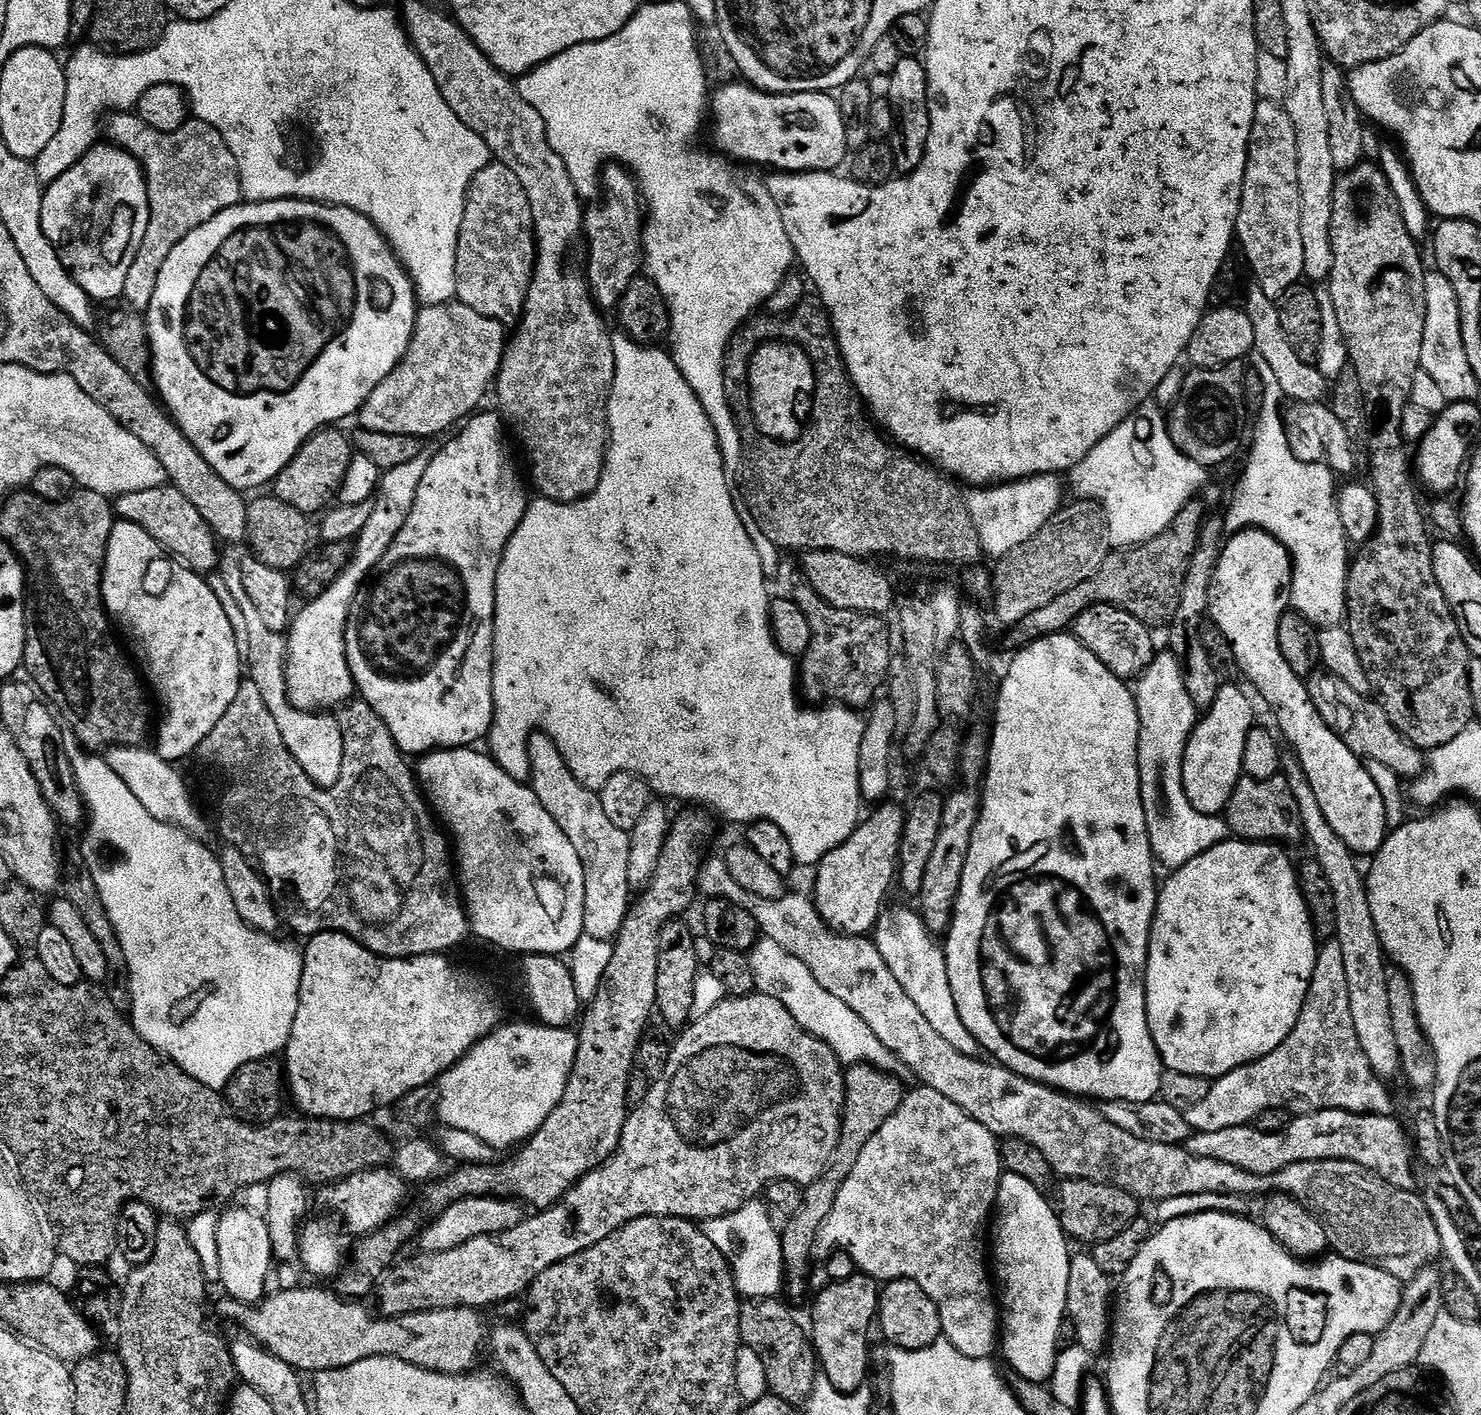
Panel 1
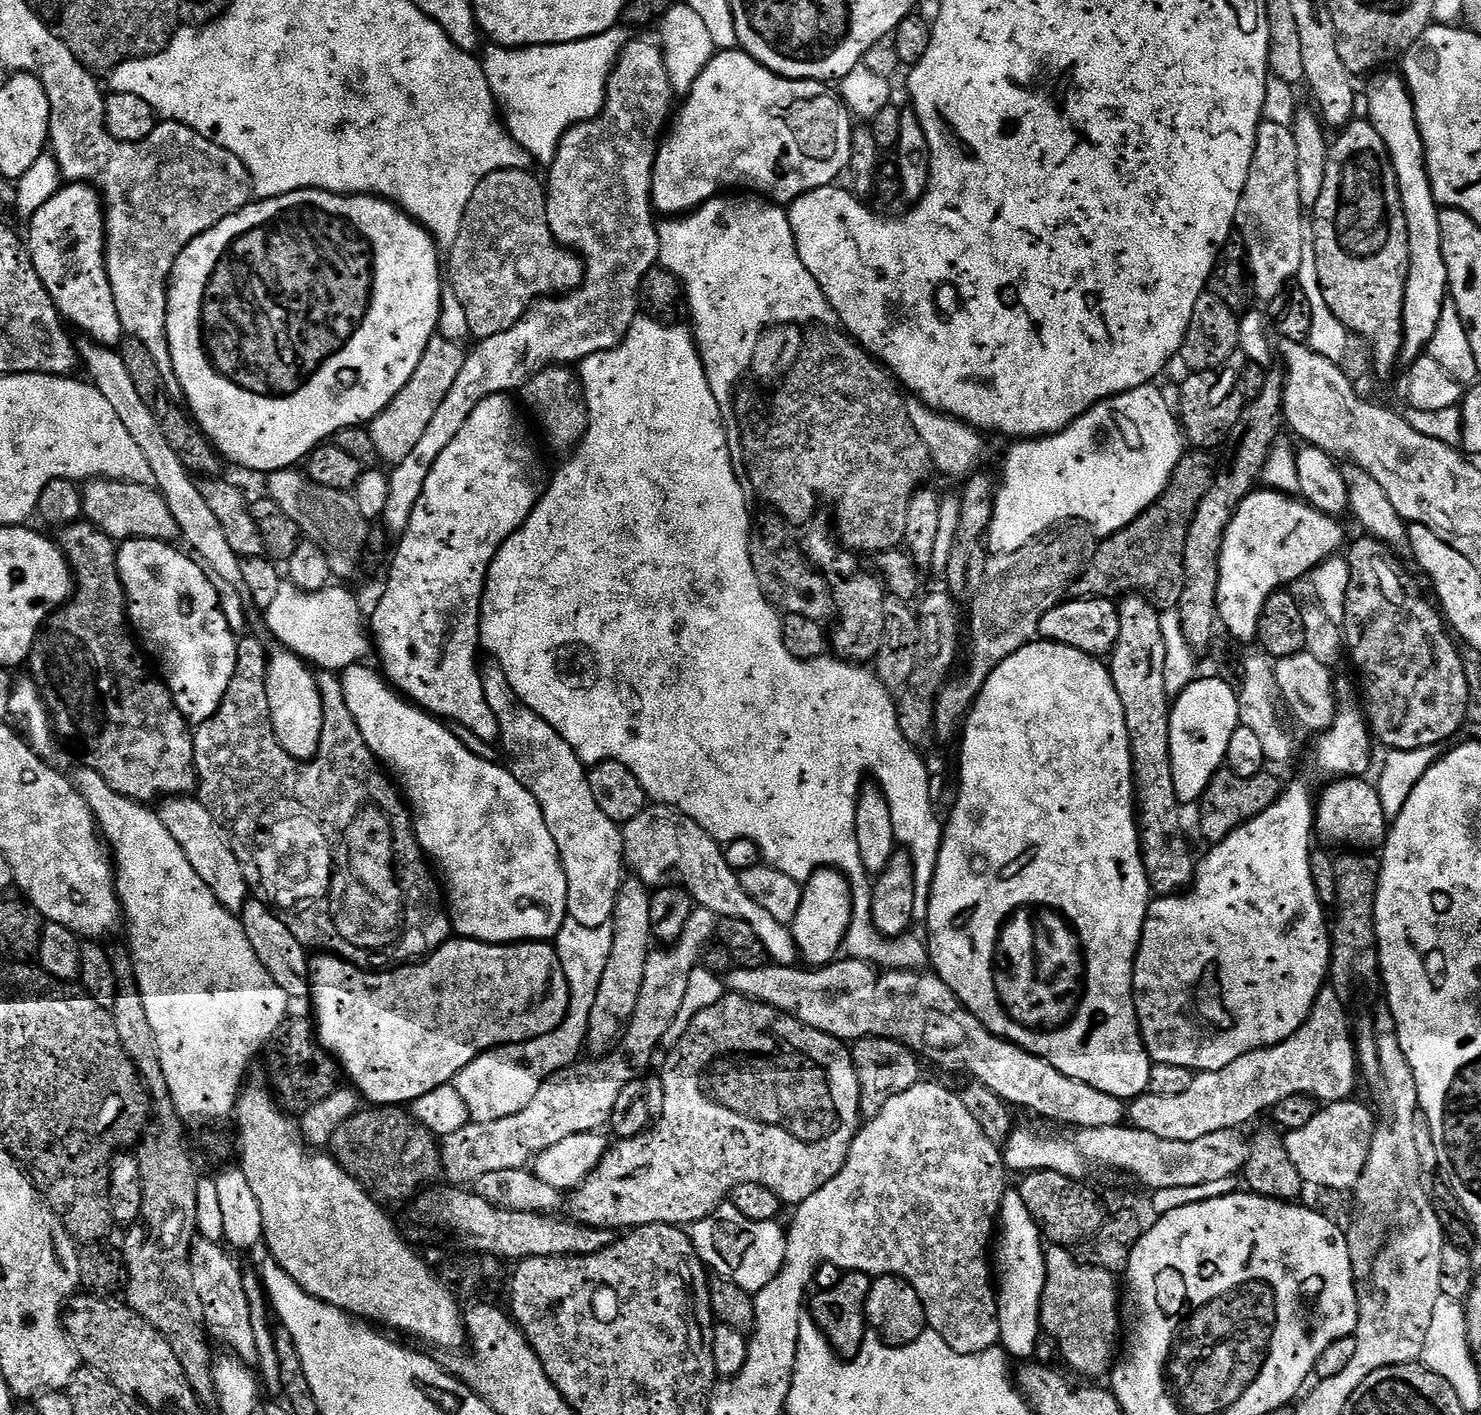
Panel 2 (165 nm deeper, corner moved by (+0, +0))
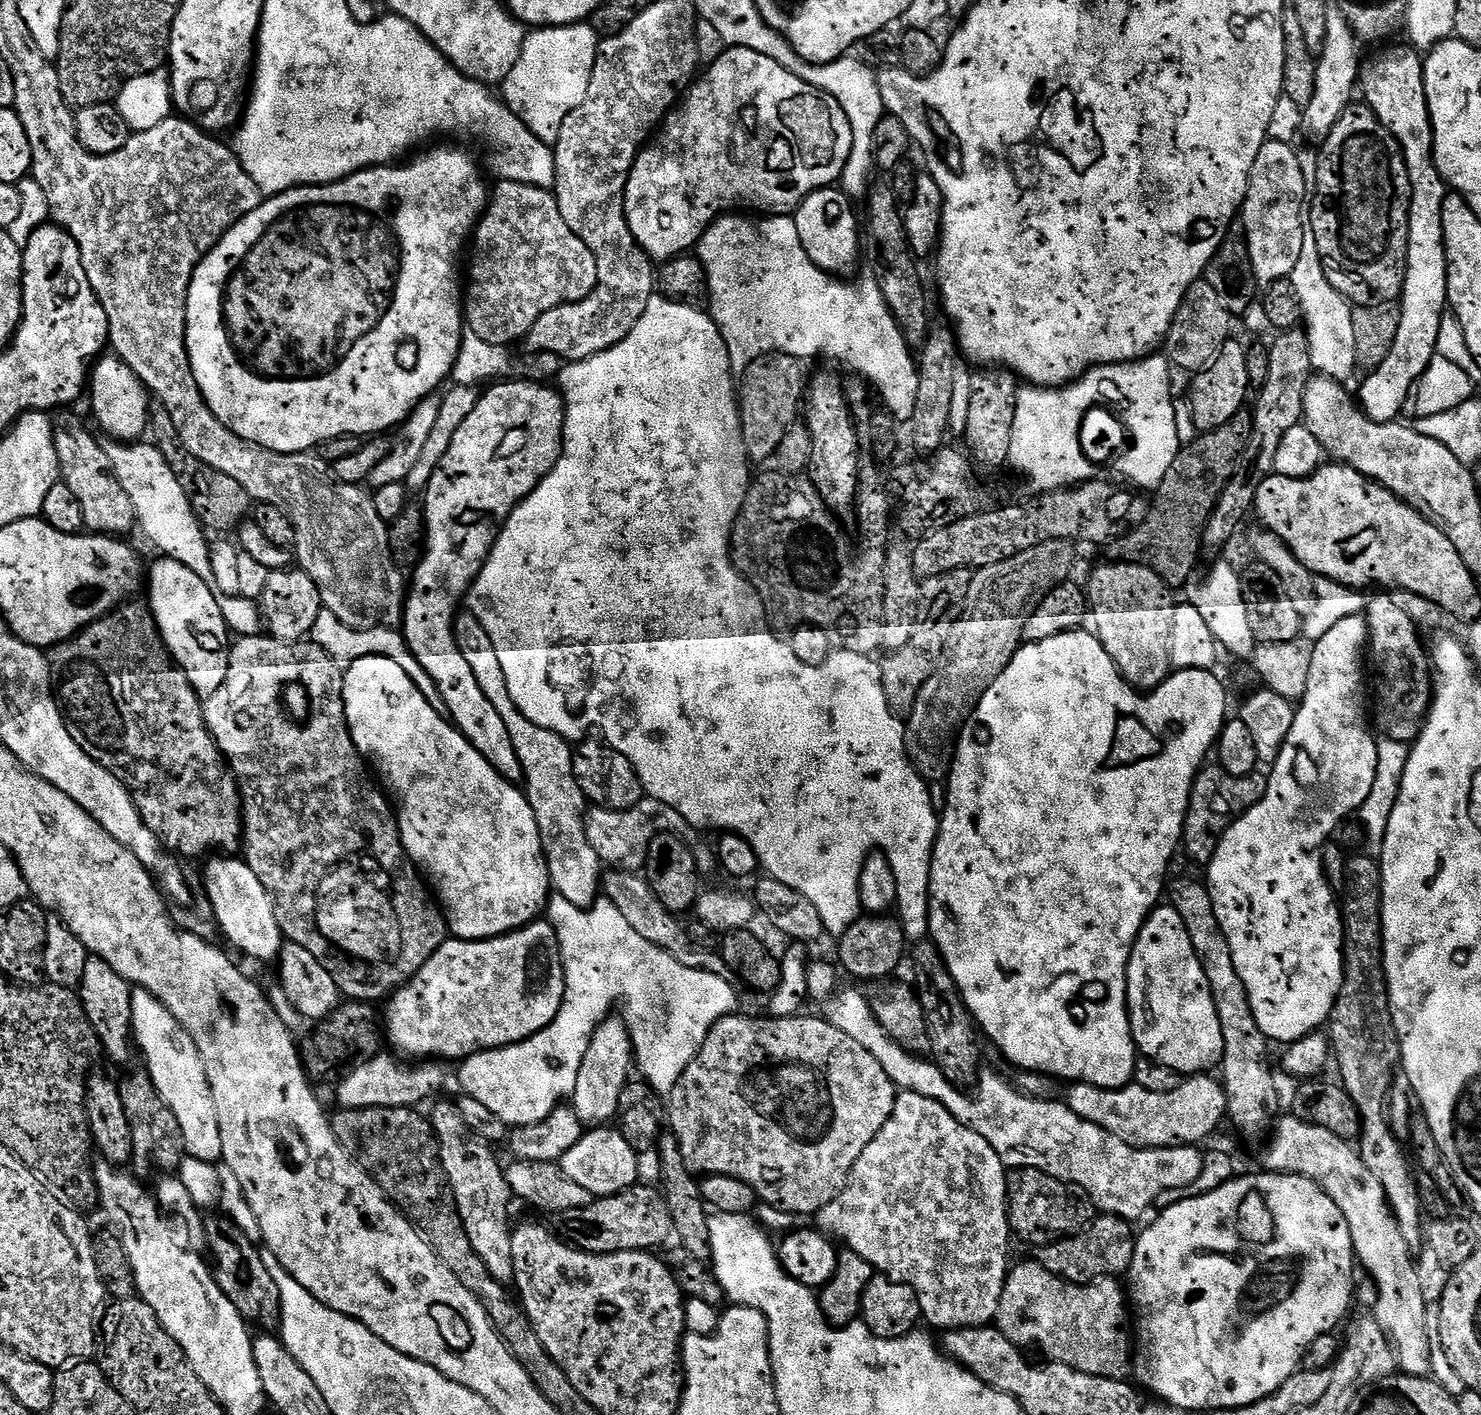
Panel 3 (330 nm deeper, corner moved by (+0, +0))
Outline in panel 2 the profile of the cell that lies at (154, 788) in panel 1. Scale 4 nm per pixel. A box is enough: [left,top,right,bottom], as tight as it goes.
[158,795,250,914]

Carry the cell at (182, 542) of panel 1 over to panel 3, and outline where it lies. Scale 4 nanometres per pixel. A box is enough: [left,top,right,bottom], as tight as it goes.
[52,416,137,537]

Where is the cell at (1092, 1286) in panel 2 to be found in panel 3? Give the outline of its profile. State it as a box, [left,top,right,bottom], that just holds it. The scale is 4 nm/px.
[994,1262,1134,1381]

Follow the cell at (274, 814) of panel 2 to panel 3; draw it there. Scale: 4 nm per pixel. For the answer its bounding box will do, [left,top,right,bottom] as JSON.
[203,634,450,1002]

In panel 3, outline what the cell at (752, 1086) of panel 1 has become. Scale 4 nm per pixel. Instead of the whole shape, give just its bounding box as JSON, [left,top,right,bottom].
[670,1014,898,1218]

